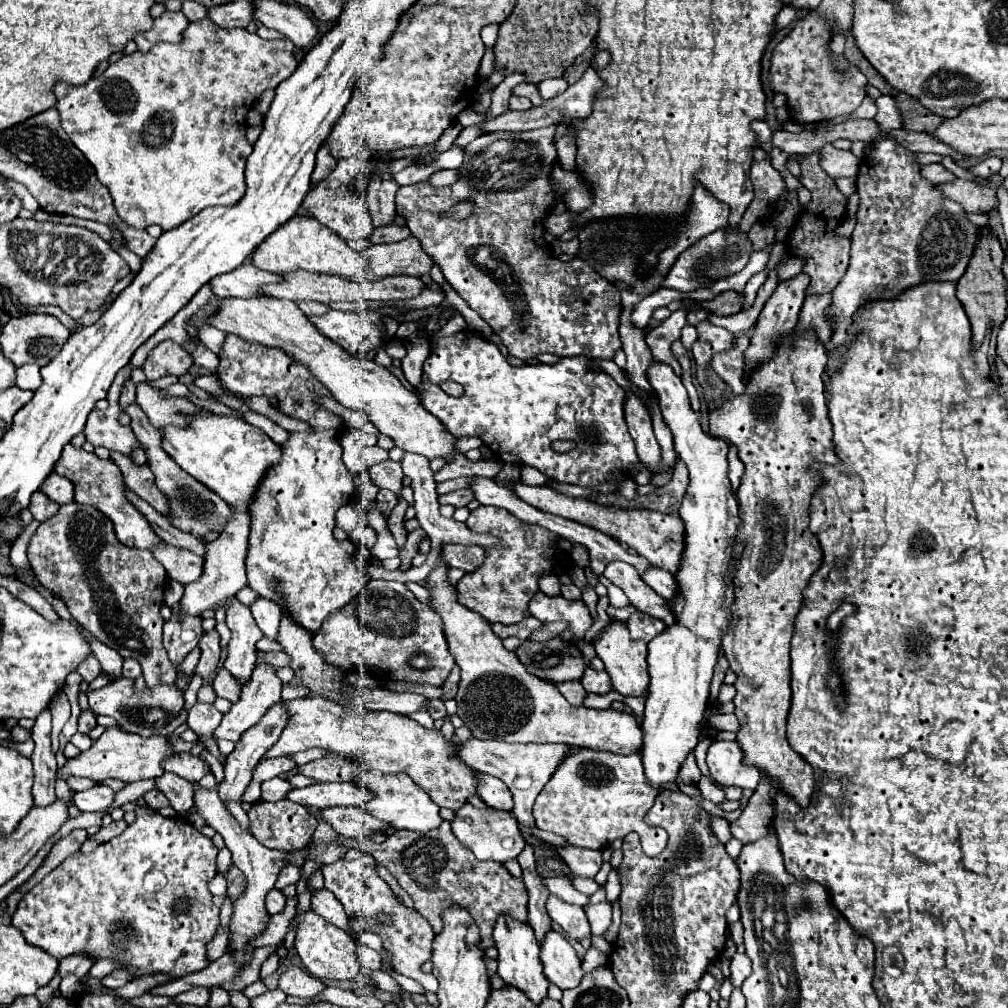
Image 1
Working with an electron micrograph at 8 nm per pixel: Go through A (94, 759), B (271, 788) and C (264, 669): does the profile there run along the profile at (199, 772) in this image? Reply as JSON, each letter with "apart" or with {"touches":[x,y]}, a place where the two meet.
{"A":{"touches":[165,760]},"B":"apart","C":"apart"}

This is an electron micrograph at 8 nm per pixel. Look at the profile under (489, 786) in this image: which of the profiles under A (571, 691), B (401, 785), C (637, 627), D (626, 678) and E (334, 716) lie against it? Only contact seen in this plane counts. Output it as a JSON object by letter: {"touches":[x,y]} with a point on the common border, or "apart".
{"A":"apart","B":"apart","C":"apart","D":"apart","E":{"touches":[475,782]}}

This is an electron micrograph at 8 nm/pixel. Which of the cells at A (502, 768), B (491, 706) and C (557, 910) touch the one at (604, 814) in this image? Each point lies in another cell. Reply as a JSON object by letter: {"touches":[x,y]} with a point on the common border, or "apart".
{"A":{"touches":[543,787]},"B":{"touches":[601,749]},"C":"apart"}

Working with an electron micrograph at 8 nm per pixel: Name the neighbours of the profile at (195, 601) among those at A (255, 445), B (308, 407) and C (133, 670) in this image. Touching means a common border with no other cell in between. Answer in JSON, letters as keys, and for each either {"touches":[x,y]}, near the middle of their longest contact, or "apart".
{"A":{"touches":[240,512]},"B":{"touches":[247,548]},"C":"apart"}

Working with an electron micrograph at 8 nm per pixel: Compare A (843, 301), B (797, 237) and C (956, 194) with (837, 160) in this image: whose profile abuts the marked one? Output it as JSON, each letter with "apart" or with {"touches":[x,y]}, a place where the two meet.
{"A":{"touches":[858,168]},"B":{"touches":[823,169]},"C":"apart"}

